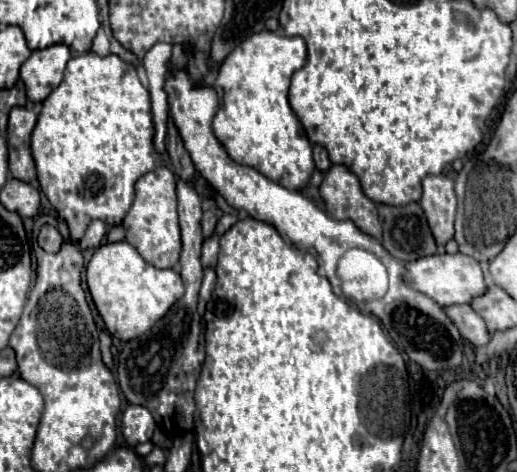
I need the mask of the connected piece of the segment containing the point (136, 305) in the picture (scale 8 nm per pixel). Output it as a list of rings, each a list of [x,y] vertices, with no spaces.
[[[129,242],[103,244],[95,250],[93,258],[87,264],[87,286],[89,286],[93,302],[101,314],[109,334],[119,340],[133,340],[135,336],[141,336],[143,332],[147,332],[183,296],[183,280],[181,280],[179,272],[175,272],[171,268],[161,270],[161,268],[155,268],[155,266],[143,262],[141,254]]]

